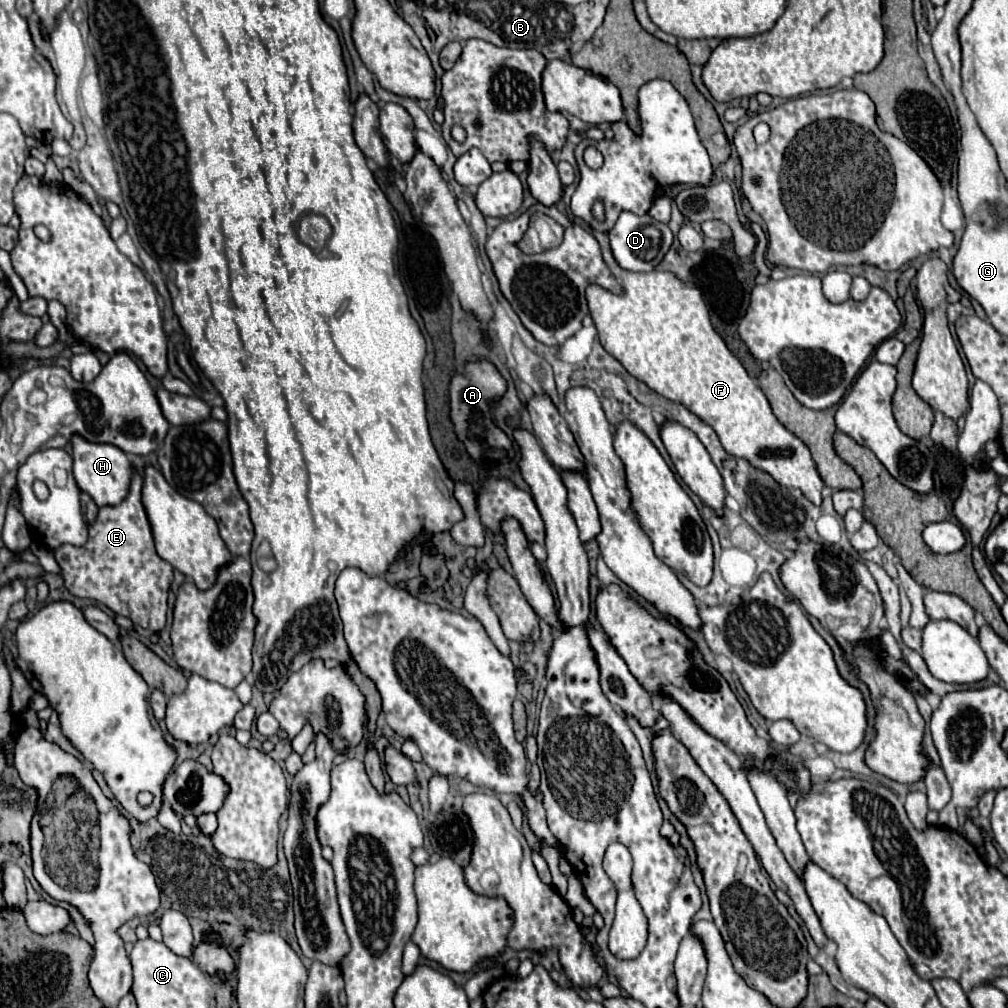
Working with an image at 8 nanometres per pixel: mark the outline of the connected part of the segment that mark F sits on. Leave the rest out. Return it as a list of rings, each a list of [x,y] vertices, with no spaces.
[[[592,230],[594,238],[598,240],[602,248],[604,262],[612,270],[616,282],[622,286],[620,294],[612,294],[606,288],[598,284],[590,284],[586,288],[586,298],[590,306],[590,316],[598,328],[600,344],[608,354],[612,354],[632,376],[646,382],[654,392],[660,396],[684,404],[688,410],[692,410],[696,416],[700,416],[706,424],[710,424],[724,450],[736,458],[746,458],[752,466],[766,470],[778,484],[786,488],[800,488],[802,494],[816,506],[820,506],[822,496],[820,490],[824,486],[816,464],[812,460],[812,454],[808,446],[794,436],[790,430],[786,430],[778,418],[774,416],[770,402],[766,394],[760,390],[760,386],[748,376],[742,362],[728,350],[726,342],[718,336],[718,332],[712,328],[706,302],[702,298],[702,292],[696,286],[686,284],[672,272],[628,272],[620,268],[612,256],[608,234]]]

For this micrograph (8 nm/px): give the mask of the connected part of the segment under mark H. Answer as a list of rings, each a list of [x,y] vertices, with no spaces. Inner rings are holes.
[[[74,434],[70,438],[72,444],[72,458],[74,458],[74,478],[80,486],[80,490],[88,492],[98,506],[114,506],[122,502],[122,498],[128,494],[130,486],[130,460],[128,456],[118,450],[118,446],[110,444],[96,444],[88,442],[80,434]]]

